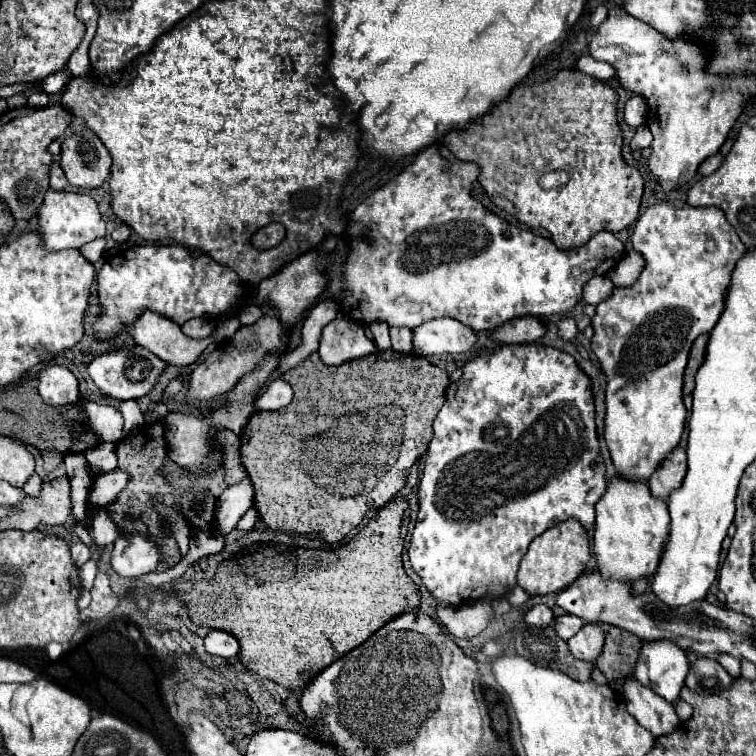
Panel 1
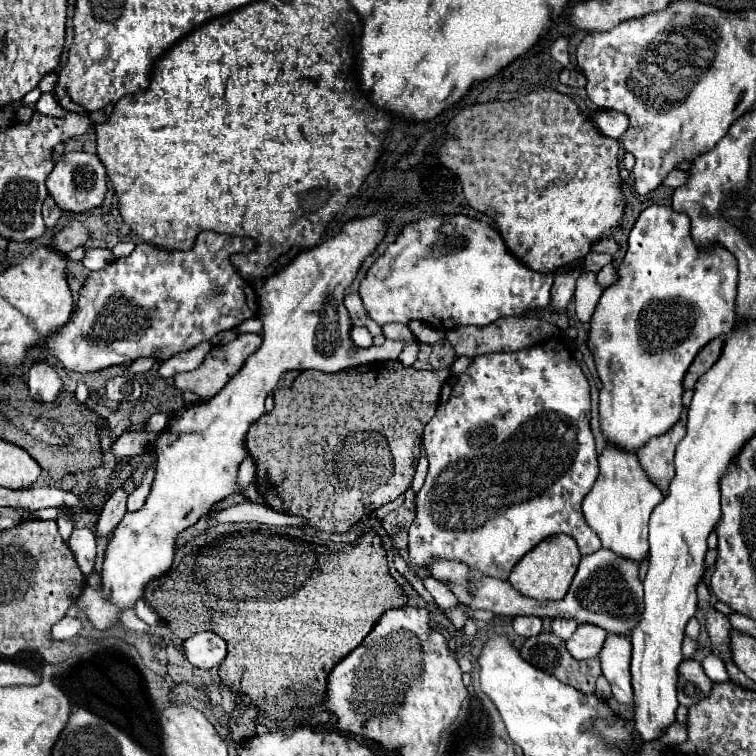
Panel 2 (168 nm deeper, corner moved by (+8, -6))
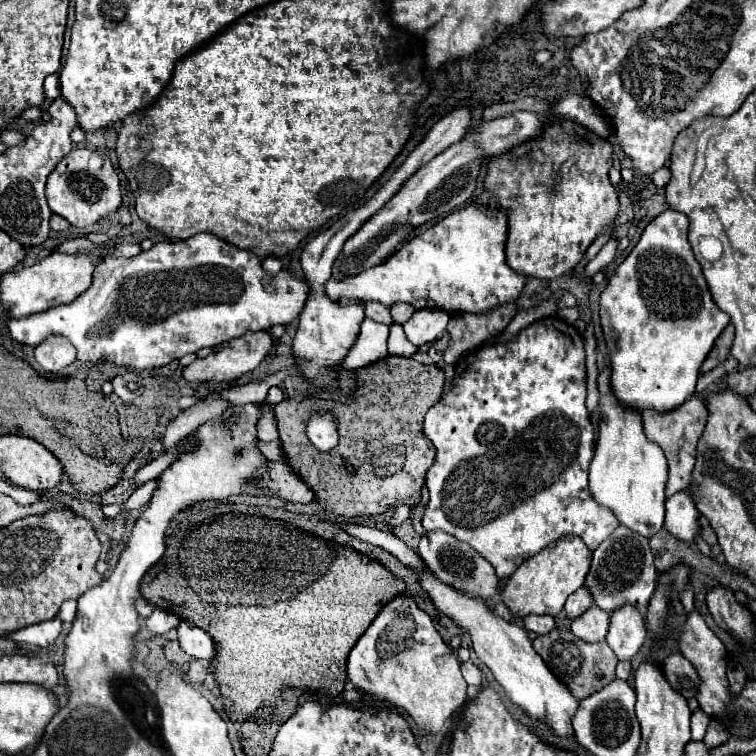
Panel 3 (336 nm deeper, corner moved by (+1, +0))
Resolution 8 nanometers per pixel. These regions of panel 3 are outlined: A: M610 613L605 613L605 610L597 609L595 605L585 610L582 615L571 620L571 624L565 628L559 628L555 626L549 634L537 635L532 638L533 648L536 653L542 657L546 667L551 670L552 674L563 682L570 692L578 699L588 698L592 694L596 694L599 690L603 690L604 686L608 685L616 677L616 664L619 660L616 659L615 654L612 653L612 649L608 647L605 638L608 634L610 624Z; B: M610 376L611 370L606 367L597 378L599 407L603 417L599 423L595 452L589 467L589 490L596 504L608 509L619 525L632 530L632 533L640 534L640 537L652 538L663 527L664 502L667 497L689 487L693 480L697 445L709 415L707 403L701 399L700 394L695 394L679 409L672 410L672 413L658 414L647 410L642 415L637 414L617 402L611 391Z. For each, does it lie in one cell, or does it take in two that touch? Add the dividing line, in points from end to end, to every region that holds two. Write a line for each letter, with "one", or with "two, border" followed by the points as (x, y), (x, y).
A: two, border (568, 626), (583, 641), (588, 643), (604, 641)
B: two, border (641, 415), (644, 435), (659, 447), (666, 460), (668, 474), (665, 494), (667, 496)

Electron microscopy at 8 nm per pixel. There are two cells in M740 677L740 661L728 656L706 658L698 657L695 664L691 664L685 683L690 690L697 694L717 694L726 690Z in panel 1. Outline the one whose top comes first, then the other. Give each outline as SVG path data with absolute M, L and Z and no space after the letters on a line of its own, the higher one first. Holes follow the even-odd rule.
M728 654L720 655L716 657L716 660L719 661L719 664L725 668L725 670L730 671L734 678L740 677L740 661L738 658L728 656Z
M698 657L695 664L691 664L685 683L690 690L697 694L717 694L733 684L734 675L725 670L714 658Z

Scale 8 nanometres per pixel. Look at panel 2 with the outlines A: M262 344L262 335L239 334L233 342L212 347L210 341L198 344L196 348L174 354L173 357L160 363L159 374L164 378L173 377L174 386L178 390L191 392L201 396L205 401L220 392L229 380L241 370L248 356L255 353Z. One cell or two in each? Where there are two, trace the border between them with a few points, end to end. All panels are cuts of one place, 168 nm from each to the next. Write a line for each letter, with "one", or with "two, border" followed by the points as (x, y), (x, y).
A: two, border (211, 346), (197, 367), (179, 372), (174, 377)

